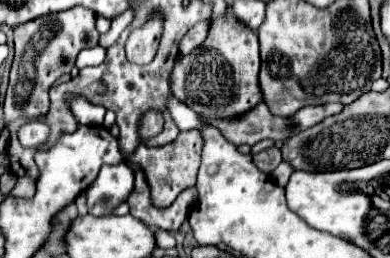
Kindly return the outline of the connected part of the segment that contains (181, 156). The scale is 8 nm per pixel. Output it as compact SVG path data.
M191 129L191 131L181 131L177 135L175 141L161 145L161 147L139 147L129 155L125 155L125 159L135 165L139 165L145 173L149 191L151 191L151 203L155 207L169 207L175 197L187 189L195 185L195 177L197 177L197 167L199 167L199 159L201 159L201 147L203 147L203 135L199 129Z

